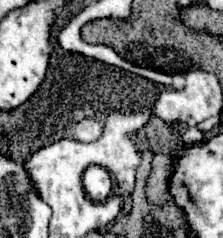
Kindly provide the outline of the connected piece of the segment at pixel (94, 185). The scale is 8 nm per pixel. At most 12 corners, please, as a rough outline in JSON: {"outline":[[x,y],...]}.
{"outline":[[100,166],[84,172],[84,190],[92,200],[106,200],[110,174]]}

